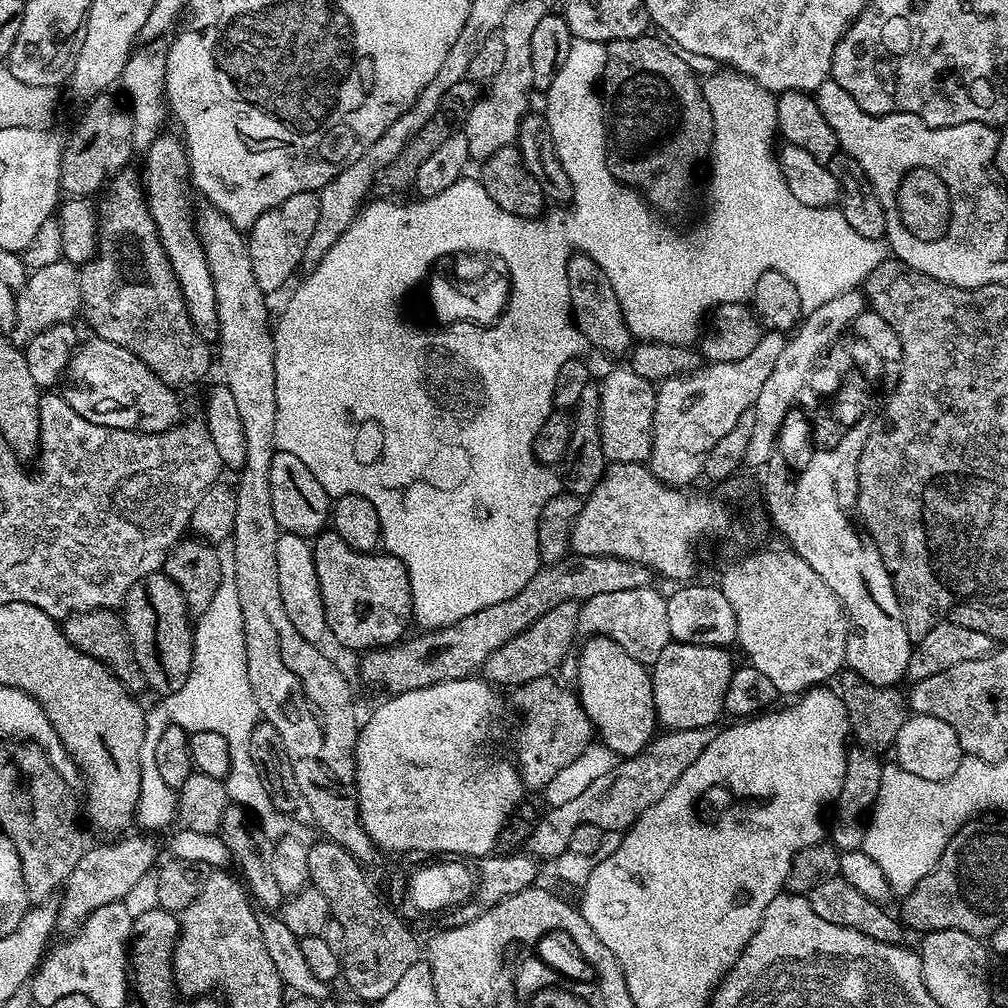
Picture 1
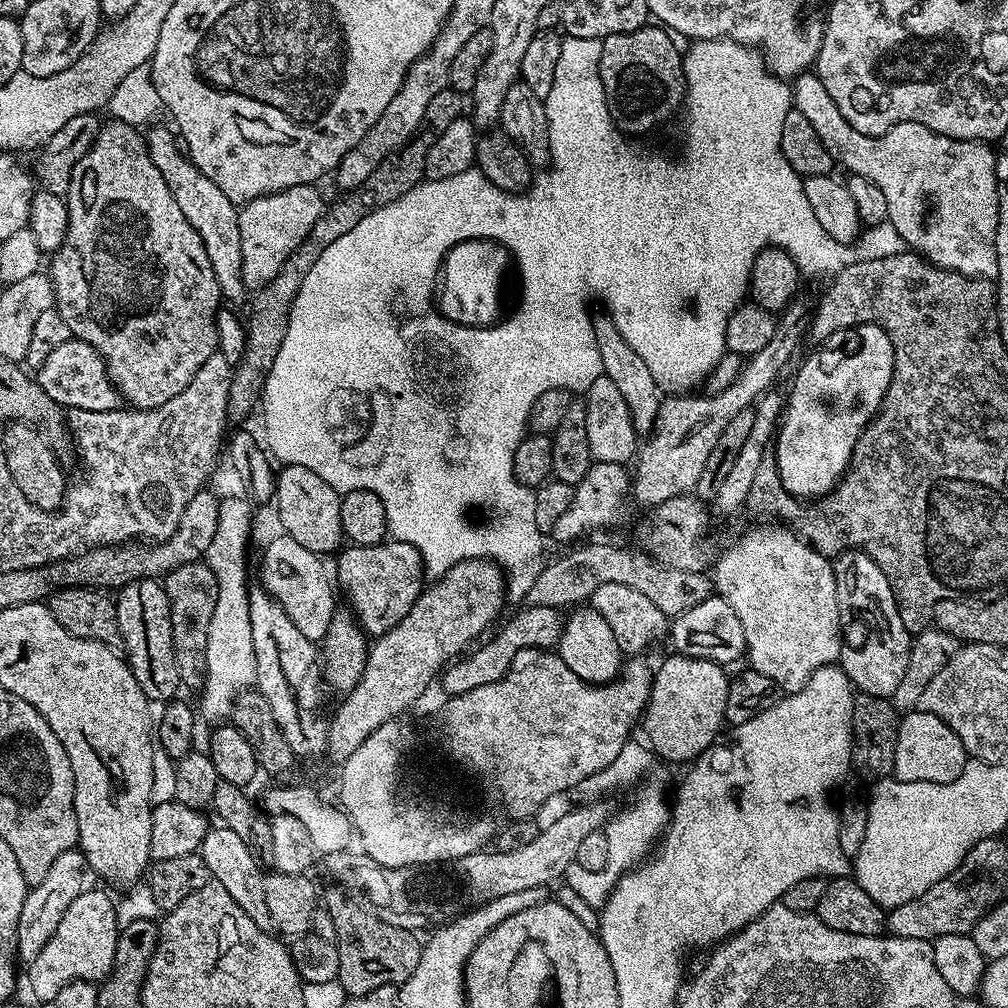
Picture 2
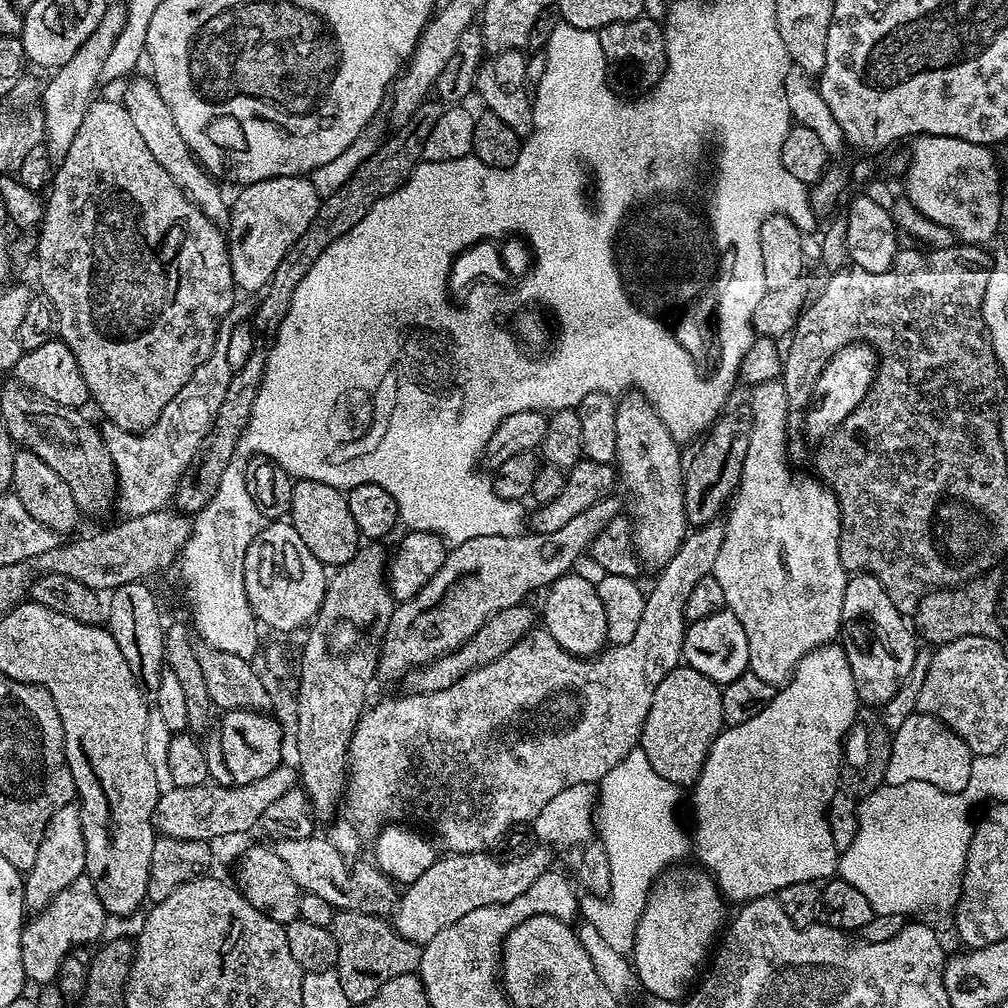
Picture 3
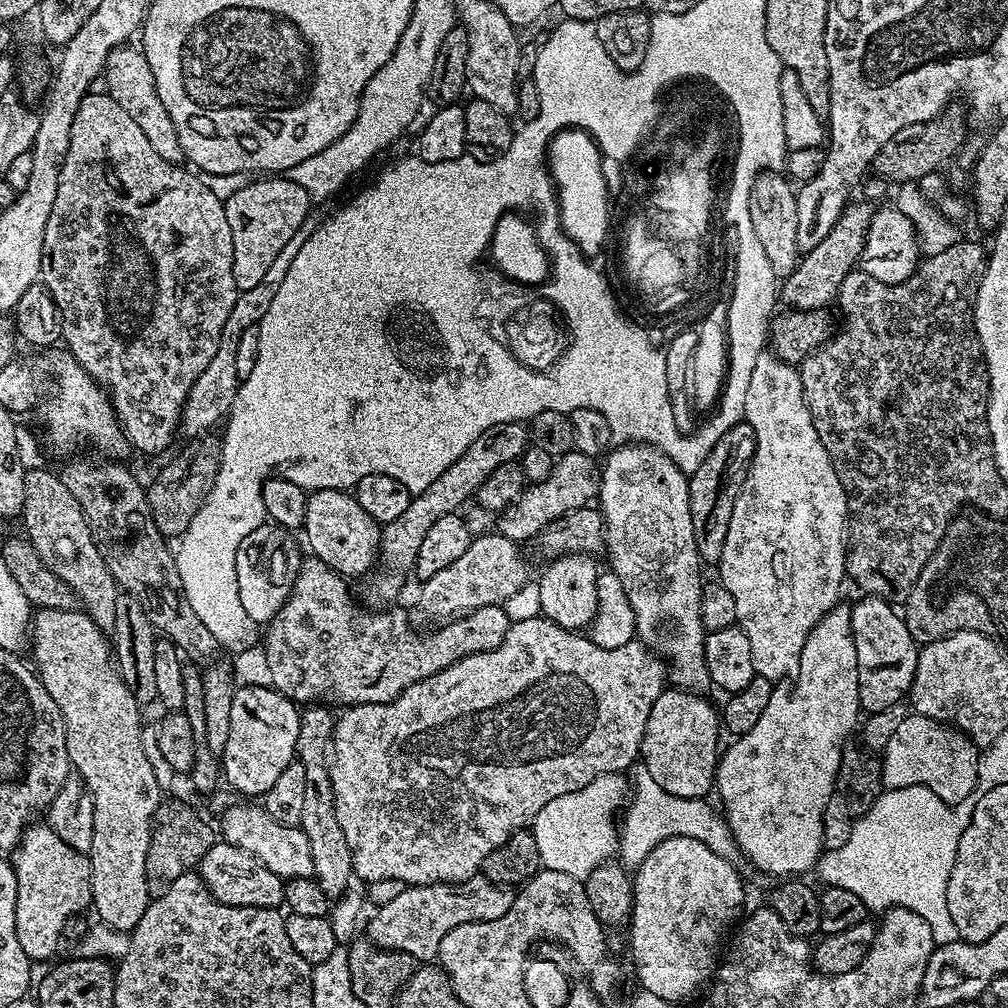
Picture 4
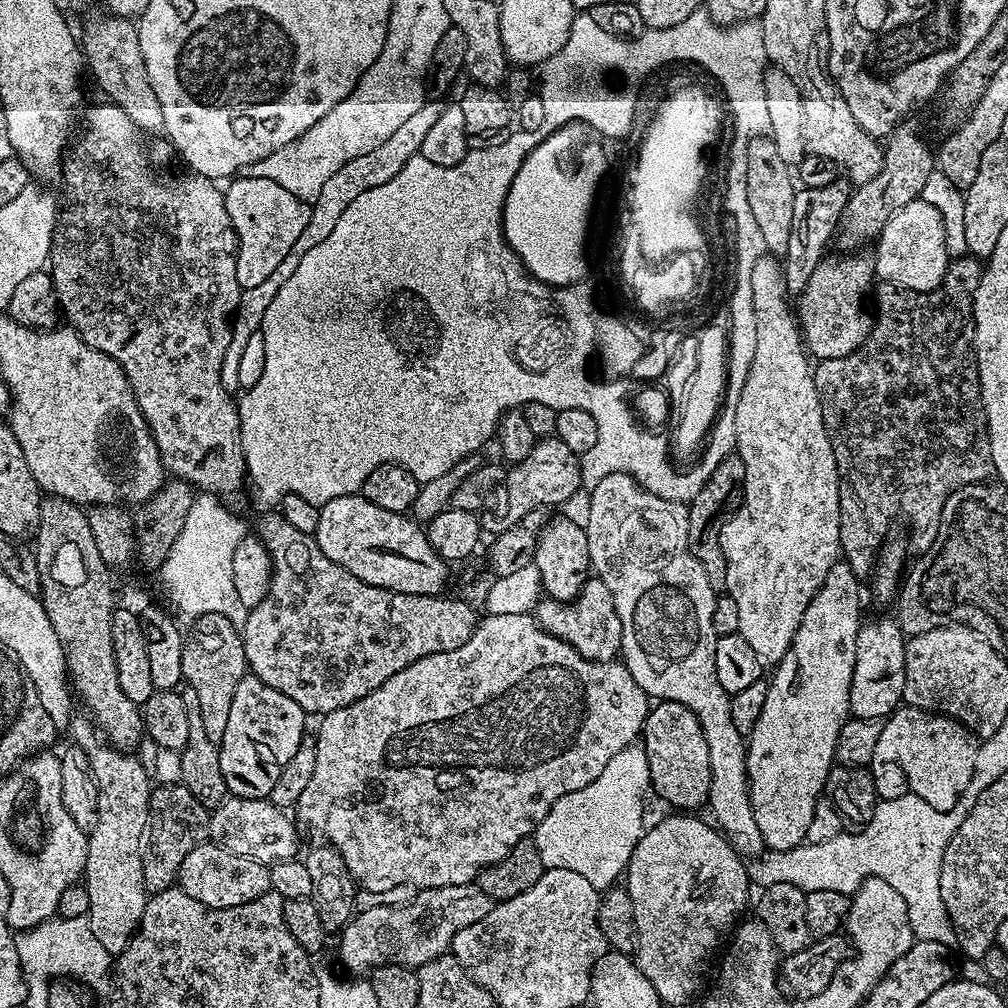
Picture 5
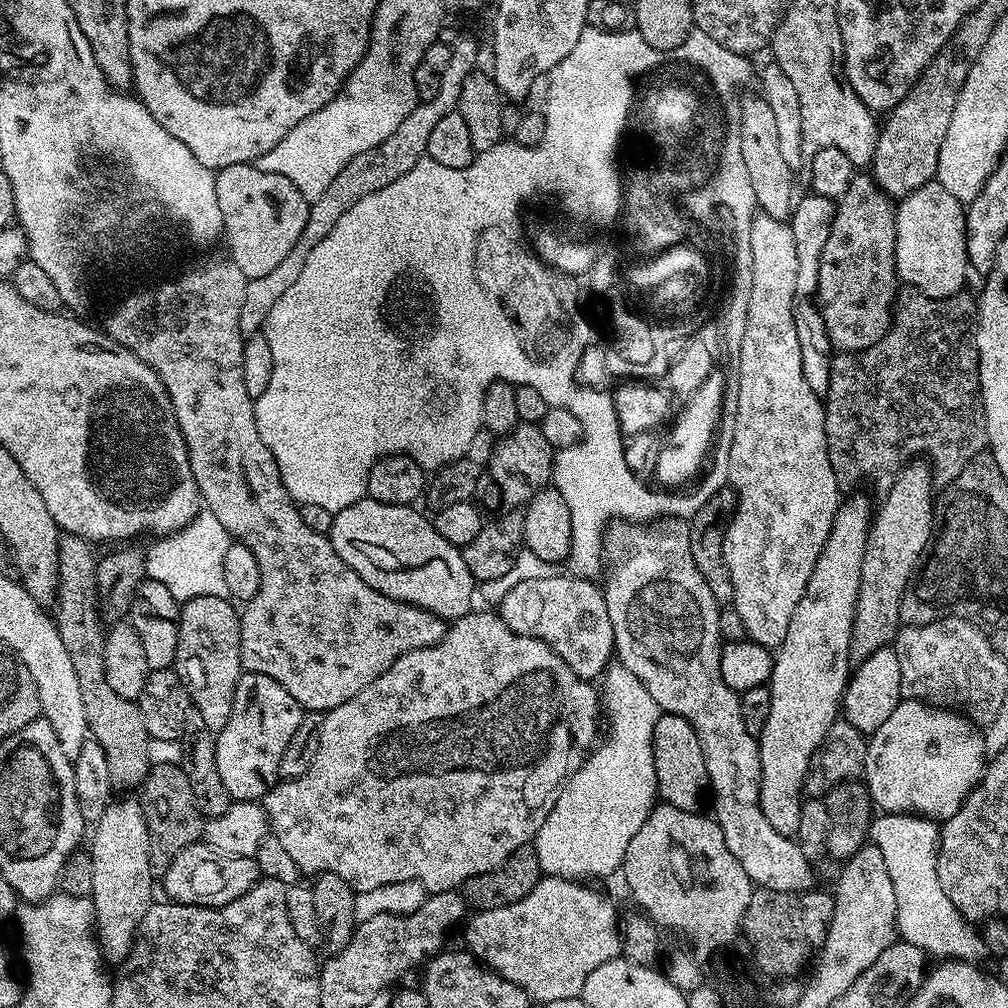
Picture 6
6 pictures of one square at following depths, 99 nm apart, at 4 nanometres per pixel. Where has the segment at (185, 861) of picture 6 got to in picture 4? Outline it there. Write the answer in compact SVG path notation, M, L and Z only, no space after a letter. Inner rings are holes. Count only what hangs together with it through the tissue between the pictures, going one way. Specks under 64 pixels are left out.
M217 842L206 850L206 854L200 859L198 865L200 881L208 888L208 893L218 902L228 906L250 906L251 908L274 908L279 909L284 904L284 877L274 874L274 870L266 870L254 854L246 854L246 850L238 850L238 846L230 846L223 842Z

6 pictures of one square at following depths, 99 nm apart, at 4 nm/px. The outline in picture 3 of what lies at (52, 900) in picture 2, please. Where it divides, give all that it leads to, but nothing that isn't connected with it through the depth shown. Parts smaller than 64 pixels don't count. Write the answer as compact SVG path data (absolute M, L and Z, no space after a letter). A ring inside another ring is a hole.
M75 803L62 806L46 826L46 834L42 846L38 846L38 858L34 858L34 866L24 876L24 907L35 914L48 904L70 882L85 875L86 838L82 834L82 818L80 809Z

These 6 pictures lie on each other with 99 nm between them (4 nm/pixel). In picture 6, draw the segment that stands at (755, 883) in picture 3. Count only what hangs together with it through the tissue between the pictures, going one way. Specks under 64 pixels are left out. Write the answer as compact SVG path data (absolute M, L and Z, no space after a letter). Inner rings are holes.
M860 494L849 495L852 496L849 500L841 499L826 546L818 554L814 574L810 574L802 599L794 606L794 614L790 614L786 638L775 649L772 661L772 705L766 726L762 726L758 737L762 762L760 805L770 826L786 837L791 837L798 826L808 769L812 767L813 756L827 741L830 726L841 715L844 687L850 675L848 651L862 578L862 558L874 515L874 504L856 495Z

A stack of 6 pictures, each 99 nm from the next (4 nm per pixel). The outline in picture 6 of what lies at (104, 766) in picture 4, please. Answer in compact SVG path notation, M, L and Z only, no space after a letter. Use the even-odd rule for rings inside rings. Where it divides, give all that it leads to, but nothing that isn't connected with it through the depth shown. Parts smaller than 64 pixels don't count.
M139 799L109 800L100 820L95 821L90 859L93 868L93 890L90 895L96 911L96 943L108 966L118 966L130 954L136 931L146 910L154 902L148 849L148 827Z

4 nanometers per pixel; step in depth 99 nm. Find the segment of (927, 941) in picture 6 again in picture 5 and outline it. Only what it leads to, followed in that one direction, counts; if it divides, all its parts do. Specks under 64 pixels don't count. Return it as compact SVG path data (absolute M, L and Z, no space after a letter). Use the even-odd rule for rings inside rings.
M914 795L880 800L867 824L859 830L845 830L838 838L821 844L803 843L785 852L765 851L759 858L747 861L748 879L766 889L778 882L790 882L803 892L838 890L851 897L870 876L885 879L905 899L916 940L942 942L952 946L956 935L942 902L940 863L950 838L964 821L965 809L957 806L950 812L939 812Z

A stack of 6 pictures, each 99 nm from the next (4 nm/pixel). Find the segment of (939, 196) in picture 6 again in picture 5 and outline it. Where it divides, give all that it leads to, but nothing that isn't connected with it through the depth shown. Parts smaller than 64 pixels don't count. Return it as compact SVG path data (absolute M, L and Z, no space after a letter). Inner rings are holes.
M921 198L902 206L890 222L881 230L880 235L874 240L876 252L874 251L874 263L876 275L885 284L892 284L896 288L905 288L915 292L929 292L934 290L944 281L944 276L949 270L948 261L948 232L944 229L944 216L928 201L928 198Z

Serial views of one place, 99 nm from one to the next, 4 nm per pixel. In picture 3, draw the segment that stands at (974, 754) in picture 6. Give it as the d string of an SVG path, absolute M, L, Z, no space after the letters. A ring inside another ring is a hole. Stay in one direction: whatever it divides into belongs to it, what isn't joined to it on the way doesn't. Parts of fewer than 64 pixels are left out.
M916 712L892 732L890 766L886 766L884 783L930 782L933 789L941 793L955 794L970 782L973 759L966 742L962 742L954 730L946 727L936 716Z

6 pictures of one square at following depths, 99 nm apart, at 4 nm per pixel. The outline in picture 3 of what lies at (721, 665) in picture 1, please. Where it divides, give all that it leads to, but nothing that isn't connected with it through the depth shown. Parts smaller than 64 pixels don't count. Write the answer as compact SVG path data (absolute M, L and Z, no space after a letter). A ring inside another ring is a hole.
M687 666L676 668L658 682L638 746L646 758L650 758L650 766L658 770L666 782L692 786L702 774L710 746L725 727L720 689L721 685L706 678L706 674L698 674L698 670Z

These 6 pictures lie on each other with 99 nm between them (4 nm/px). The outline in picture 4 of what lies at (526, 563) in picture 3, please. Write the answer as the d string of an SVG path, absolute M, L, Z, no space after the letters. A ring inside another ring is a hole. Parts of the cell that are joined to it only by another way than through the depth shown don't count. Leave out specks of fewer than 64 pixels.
M499 532L484 536L477 535L457 561L450 563L443 570L438 570L432 578L423 581L421 585L423 588L418 600L418 608L421 614L432 621L430 623L441 624L456 620L458 617L462 617L476 609L481 609L482 606L507 603L506 600L516 595L528 580L528 566L519 548L521 547L517 544L517 541L510 540Z

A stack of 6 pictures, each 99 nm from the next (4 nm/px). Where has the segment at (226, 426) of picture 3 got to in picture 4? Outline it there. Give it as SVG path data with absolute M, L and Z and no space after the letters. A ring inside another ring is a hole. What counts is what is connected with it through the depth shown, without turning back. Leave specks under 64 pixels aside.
M212 434L197 439L177 460L172 460L146 488L150 514L165 538L179 538L194 522L194 514L202 510L210 490L214 486L214 478L220 469L221 441ZM205 439L205 440L204 440ZM197 443L197 444L196 444ZM173 536L173 537L172 537Z

